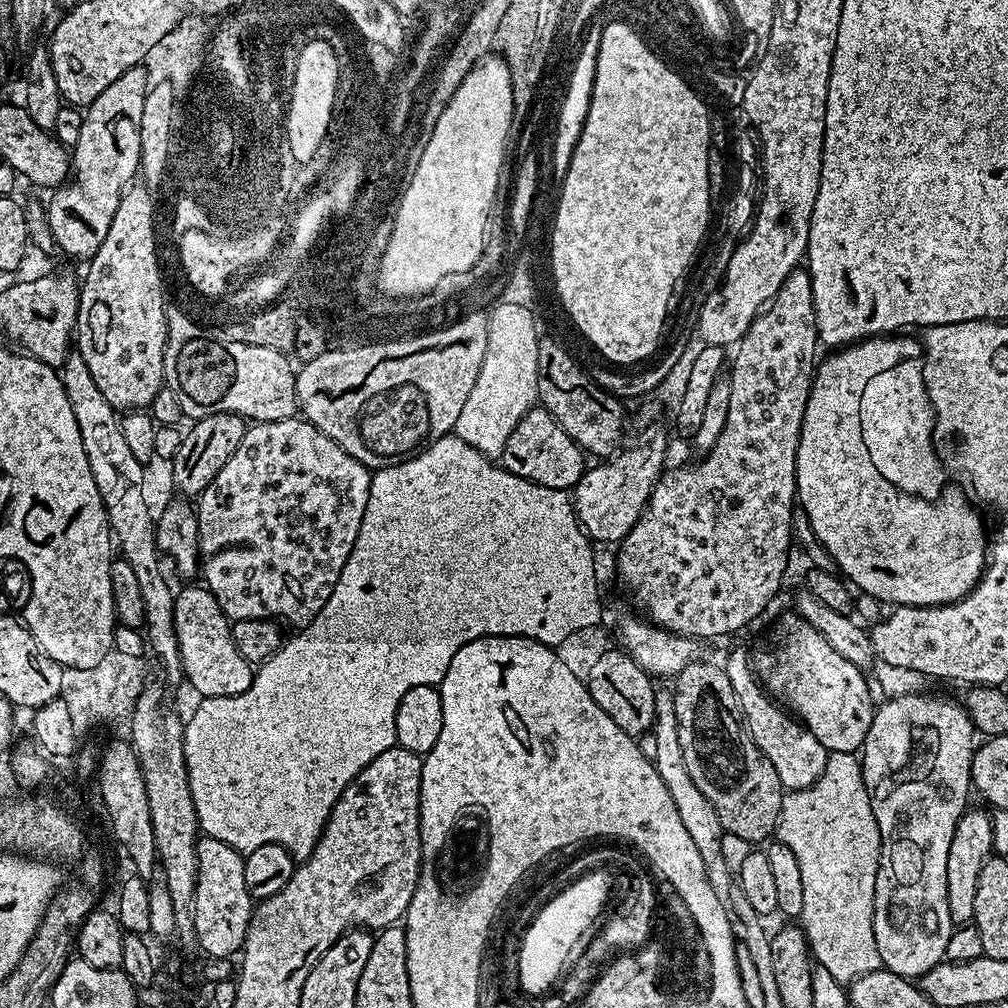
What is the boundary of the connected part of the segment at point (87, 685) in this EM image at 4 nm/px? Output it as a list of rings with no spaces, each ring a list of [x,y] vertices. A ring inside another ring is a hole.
[[[113,650],[106,654],[106,658],[102,658],[102,662],[98,662],[98,666],[90,666],[90,670],[64,669],[62,690],[58,699],[66,702],[76,733],[84,734],[95,724],[127,725],[131,721],[138,694],[146,683],[140,663],[141,657],[118,654]]]

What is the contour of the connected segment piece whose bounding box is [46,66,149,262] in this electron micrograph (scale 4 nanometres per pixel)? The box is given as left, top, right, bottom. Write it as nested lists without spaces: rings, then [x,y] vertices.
[[[137,66],[126,70],[92,104],[87,105],[82,122],[82,134],[78,142],[70,149],[70,168],[74,175],[70,182],[55,189],[46,200],[46,209],[50,234],[57,249],[64,251],[72,260],[87,262],[98,254],[98,246],[102,246],[102,238],[106,238],[106,230],[110,230],[110,222],[120,205],[122,193],[137,179],[140,167],[139,122],[142,119],[143,100],[149,89],[147,74],[143,67]]]

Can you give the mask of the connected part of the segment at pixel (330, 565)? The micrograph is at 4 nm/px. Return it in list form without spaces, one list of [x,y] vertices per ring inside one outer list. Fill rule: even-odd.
[[[293,418],[291,420],[279,420],[278,422],[256,422],[251,426],[245,427],[242,442],[238,442],[238,450],[234,450],[234,454],[230,454],[230,458],[222,466],[222,470],[218,470],[218,474],[214,478],[214,482],[210,482],[210,486],[206,486],[206,490],[200,493],[198,503],[195,505],[195,516],[198,524],[197,538],[199,540],[199,563],[202,565],[203,583],[208,591],[214,594],[214,598],[218,602],[218,606],[222,606],[222,610],[228,615],[229,621],[238,620],[275,620],[283,622],[285,625],[293,624],[293,629],[299,630],[304,628],[316,617],[322,610],[322,606],[326,606],[326,602],[330,598],[330,594],[334,590],[334,586],[338,582],[338,578],[342,574],[342,566],[346,566],[346,558],[350,558],[350,550],[354,550],[354,542],[358,538],[358,530],[362,530],[362,518],[366,514],[366,506],[370,498],[370,482],[372,481],[372,472],[363,464],[358,462],[358,458],[354,458],[350,454],[346,454],[346,450],[342,450],[342,446],[338,446],[338,442],[334,442],[326,434],[322,434],[322,430],[318,430],[312,423],[303,418]]]

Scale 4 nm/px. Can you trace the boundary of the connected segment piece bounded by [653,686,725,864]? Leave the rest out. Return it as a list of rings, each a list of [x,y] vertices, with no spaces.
[[[657,687],[655,692],[655,722],[653,732],[657,739],[657,753],[653,764],[658,770],[659,777],[666,784],[671,798],[681,815],[682,824],[689,831],[694,844],[698,847],[698,852],[702,854],[705,863],[712,864],[720,857],[721,840],[724,837],[724,828],[718,819],[718,814],[710,802],[706,801],[698,786],[690,779],[690,774],[686,771],[685,758],[682,756],[681,743],[678,741],[678,718],[674,707],[675,693],[668,687]]]

